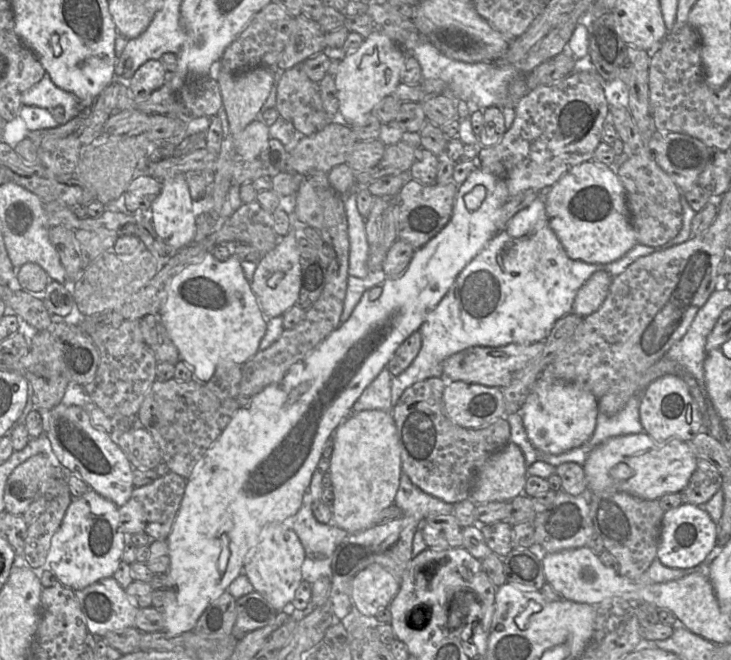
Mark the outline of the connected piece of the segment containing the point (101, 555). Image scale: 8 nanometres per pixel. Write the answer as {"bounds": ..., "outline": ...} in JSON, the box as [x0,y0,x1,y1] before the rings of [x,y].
{"bounds":[42,490,131,591],"outline":[[[89,490],[81,498],[73,499],[68,507],[58,531],[52,537],[42,570],[53,571],[62,585],[80,591],[114,575],[122,561],[126,537],[131,541],[130,536],[119,531],[118,507]]]}

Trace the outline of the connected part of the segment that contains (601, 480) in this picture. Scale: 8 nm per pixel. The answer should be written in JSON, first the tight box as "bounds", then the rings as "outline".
{"bounds":[583,432,697,500],"outline":[[[642,432],[605,441],[589,454],[583,468],[592,494],[626,492],[642,499],[659,500],[666,494],[681,493],[697,465],[691,442],[679,439],[658,442]]]}

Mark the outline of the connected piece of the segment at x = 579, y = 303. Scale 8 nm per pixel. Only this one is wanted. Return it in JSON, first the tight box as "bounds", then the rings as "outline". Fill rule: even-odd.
{"bounds":[572,271,612,318],"outline":[[[605,271],[595,272],[577,292],[572,312],[585,318],[597,311],[608,294],[612,279]]]}

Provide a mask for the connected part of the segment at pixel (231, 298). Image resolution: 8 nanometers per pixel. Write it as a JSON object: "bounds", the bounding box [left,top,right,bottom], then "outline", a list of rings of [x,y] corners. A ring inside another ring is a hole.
{"bounds":[161,252,267,384],"outline":[[[205,252],[200,262],[189,264],[176,274],[167,285],[161,316],[180,360],[190,367],[193,378],[203,384],[212,378],[220,361],[228,360],[241,366],[248,362],[259,351],[267,328],[267,318],[244,275],[239,258],[234,254],[226,261],[219,261],[213,253]]]}

